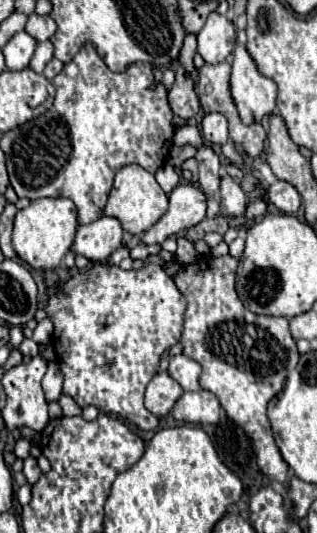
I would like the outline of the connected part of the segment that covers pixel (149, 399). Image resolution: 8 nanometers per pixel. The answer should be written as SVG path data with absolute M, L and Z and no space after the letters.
M157 373L145 391L145 407L155 415L155 417L163 417L169 415L173 405L177 403L177 399L181 397L183 389L177 381L173 381L169 377L169 373Z

